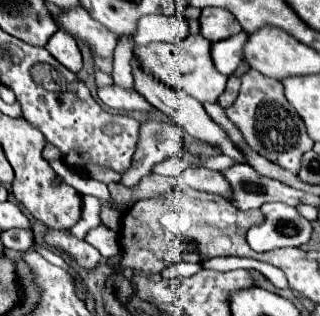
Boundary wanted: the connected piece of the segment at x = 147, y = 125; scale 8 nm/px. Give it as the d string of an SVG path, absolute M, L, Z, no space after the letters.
M143 120L139 130L131 168L121 174L121 184L125 188L135 188L139 180L151 172L153 164L179 154L183 148L183 132L175 122Z

